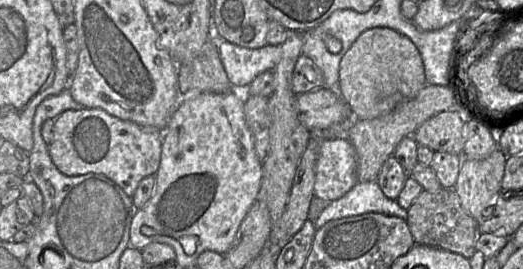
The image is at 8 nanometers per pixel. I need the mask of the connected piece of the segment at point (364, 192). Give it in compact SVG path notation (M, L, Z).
M358 182L348 193L338 200L330 202L314 221L316 230L329 221L359 216L367 213L379 213L406 220L407 210L396 200L387 198L378 182Z

